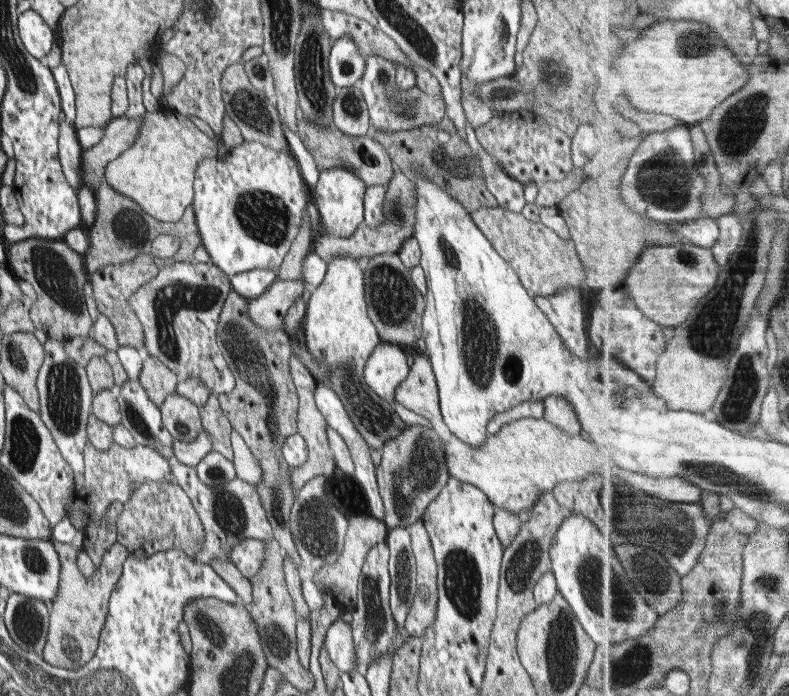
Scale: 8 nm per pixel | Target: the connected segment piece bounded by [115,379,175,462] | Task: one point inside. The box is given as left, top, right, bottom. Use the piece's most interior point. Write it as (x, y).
(140, 415)

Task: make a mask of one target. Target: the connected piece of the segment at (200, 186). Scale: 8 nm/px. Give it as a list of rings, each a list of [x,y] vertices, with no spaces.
[[[255,140],[243,141],[224,158],[203,158],[193,187],[196,224],[210,262],[228,276],[255,269],[278,272],[300,230],[307,203],[305,181],[294,156]]]

